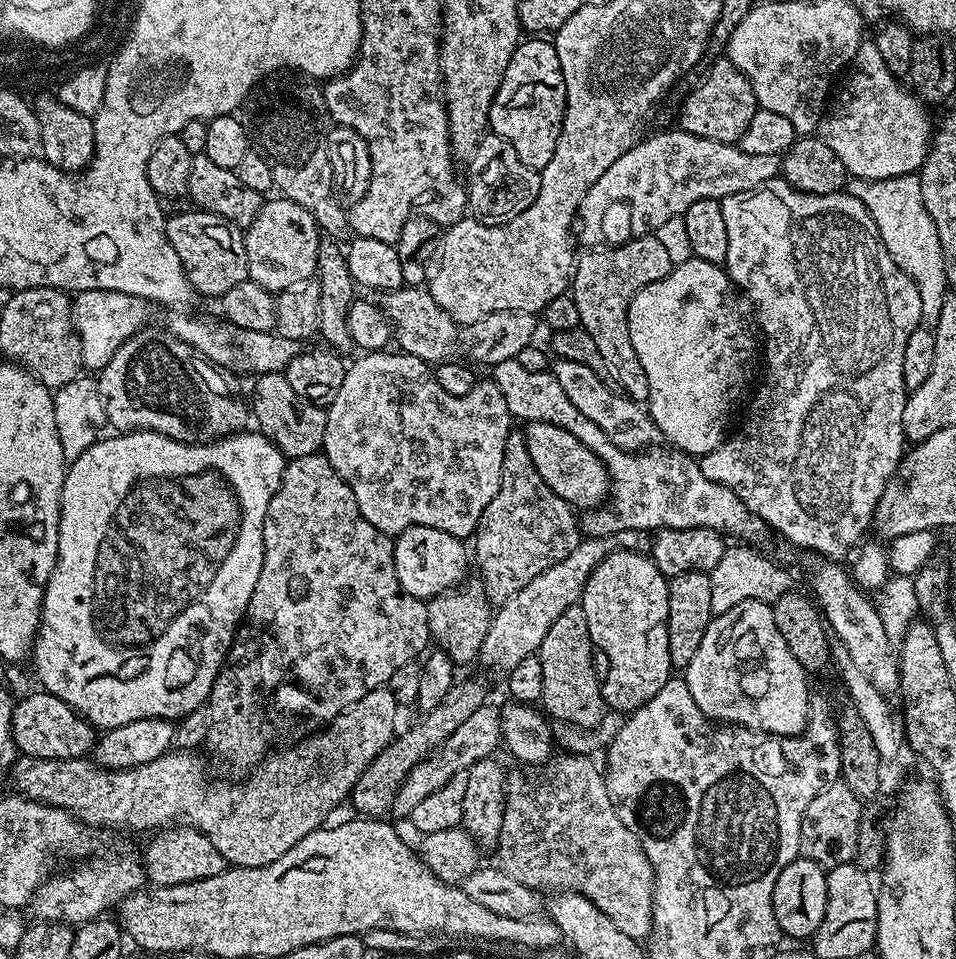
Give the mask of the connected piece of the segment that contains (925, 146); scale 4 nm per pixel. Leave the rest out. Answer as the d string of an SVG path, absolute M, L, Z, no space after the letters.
M875 42L861 43L847 76L848 81L845 82L836 105L834 100L830 111L821 119L819 139L824 140L825 144L838 154L849 177L858 180L885 180L919 173L925 158L928 157L928 149L932 146L934 120L932 124L932 116L928 113L931 112L929 105L905 85L905 89L900 85L903 83L888 69L886 62L882 62Z

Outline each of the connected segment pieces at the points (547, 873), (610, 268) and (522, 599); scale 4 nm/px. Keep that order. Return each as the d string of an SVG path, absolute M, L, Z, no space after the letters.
M560 754L543 764L520 766L517 772L507 773L506 814L502 818L498 864L531 888L549 888L547 891L552 894L576 892L585 896L622 934L643 941L652 930L654 874L638 838L618 818L604 776L594 761L588 756Z
M655 234L585 252L588 253L585 256L583 253L576 261L570 285L570 294L578 306L580 327L590 334L590 338L594 338L609 373L613 377L616 375L615 387L634 401L647 401L650 378L646 378L646 370L642 370L638 354L634 354L634 342L630 342L628 307L638 290L665 280L672 273L674 265Z
M627 528L624 532L603 538L581 539L580 544L574 546L574 551L566 559L550 566L550 570L542 570L542 574L534 578L534 582L526 582L526 586L522 586L518 594L514 594L506 603L495 609L490 630L482 642L479 659L485 660L492 668L511 670L518 666L518 662L522 662L522 658L537 655L542 638L546 638L546 630L554 626L558 614L562 614L579 601L594 566L598 566L604 556L609 556L617 549L647 553L649 548L649 533L639 532L637 528Z

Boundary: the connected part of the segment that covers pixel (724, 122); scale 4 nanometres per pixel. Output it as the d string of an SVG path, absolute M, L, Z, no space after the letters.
M721 58L709 70L708 77L697 86L696 92L689 94L680 112L679 127L695 136L731 144L739 141L757 110L756 95L750 82L737 68L732 67L731 60Z

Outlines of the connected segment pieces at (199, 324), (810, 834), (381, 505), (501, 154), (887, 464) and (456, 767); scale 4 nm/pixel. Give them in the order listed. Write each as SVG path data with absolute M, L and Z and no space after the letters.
M172 316L166 324L167 331L195 348L205 360L228 370L232 360L244 372L259 374L262 372L283 372L285 366L302 350L301 345L290 338L277 336L275 331L255 332L232 328L231 325L215 324L204 316Z
M832 782L806 806L800 827L800 855L818 862L825 870L853 863L858 850L859 824L862 819L862 801L843 782Z
M381 350L360 354L356 361L349 363L344 369L342 387L338 394L326 408L326 438L322 449L323 456L334 466L334 470L352 488L354 502L358 502L358 510L370 526L374 526L385 534L399 534L405 532L410 526L430 526L434 530L446 530L446 534L454 534L461 538L468 538L475 533L476 523L482 518L486 506L490 506L490 498L498 494L498 486L502 478L502 454L506 448L508 433L513 431L514 417L512 411L506 406L506 398L502 390L491 378L481 379L470 390L470 394L455 396L446 394L442 386L438 386L436 373L430 367L429 361L409 356L408 353L399 350Z
M495 134L481 136L466 167L468 167L468 180L466 176L468 208L471 215L481 221L505 224L507 220L513 220L518 214L522 214L522 210L526 210L534 202L534 198L538 198L539 171L526 166L526 162L518 158L514 146L510 146L506 138Z
M777 178L767 180L762 186L758 186L754 190L730 194L720 201L720 205L722 206L722 214L726 221L726 238L728 239L724 264L733 284L752 303L758 332L762 337L764 381L761 382L760 389L752 396L752 405L748 408L748 421L741 426L740 433L733 440L732 437L725 439L724 443L718 445L715 450L707 452L705 456L699 457L698 463L700 469L702 470L702 474L706 474L706 478L710 478L715 484L732 488L734 494L738 494L738 498L747 506L753 517L760 519L761 516L770 527L777 528L790 543L797 544L800 548L809 548L810 551L824 556L820 558L844 558L840 556L846 555L848 551L851 553L865 539L865 537L863 538L864 531L870 528L870 525L873 523L876 508L880 505L882 494L893 477L895 477L892 475L895 474L896 467L899 464L901 467L902 457L906 452L906 441L904 439L904 431L902 430L902 410L908 401L909 391L904 387L904 383L898 382L898 380L896 380L896 384L888 392L884 390L884 386L880 386L880 388L878 386L872 386L872 384L868 386L868 392L866 394L870 394L870 400L874 400L874 406L878 402L878 410L874 410L874 426L876 426L876 430L866 420L864 432L858 438L856 450L852 450L854 454L850 456L850 460L846 456L846 460L842 460L842 464L836 470L834 468L834 456L828 452L828 438L826 438L826 408L836 408L834 406L836 404L834 398L830 398L830 402L828 402L828 382L830 382L830 388L832 388L832 372L834 372L832 370L832 364L840 364L840 358L854 358L856 342L862 342L866 338L866 334L862 334L862 332L870 330L870 326L890 326L894 330L892 312L890 312L890 306L888 306L886 284L880 280L880 272L896 272L900 268L894 262L894 258L890 258L886 246L880 241L880 235L878 234L876 223L870 214L870 210L858 198L848 195L847 191L843 190L828 194L800 192L795 191L785 179Z
M485 706L474 710L474 714L470 714L470 718L466 718L466 722L462 722L462 726L458 726L458 730L450 734L450 738L446 738L435 752L422 762L418 762L418 766L404 779L404 785L400 787L400 793L396 795L396 801L392 804L391 815L411 817L414 806L418 806L418 802L430 798L430 794L434 794L438 786L446 786L446 782L450 782L454 774L467 772L470 766L474 766L474 762L489 759L495 753L492 751L496 747L499 749L501 744L500 717L497 709Z

